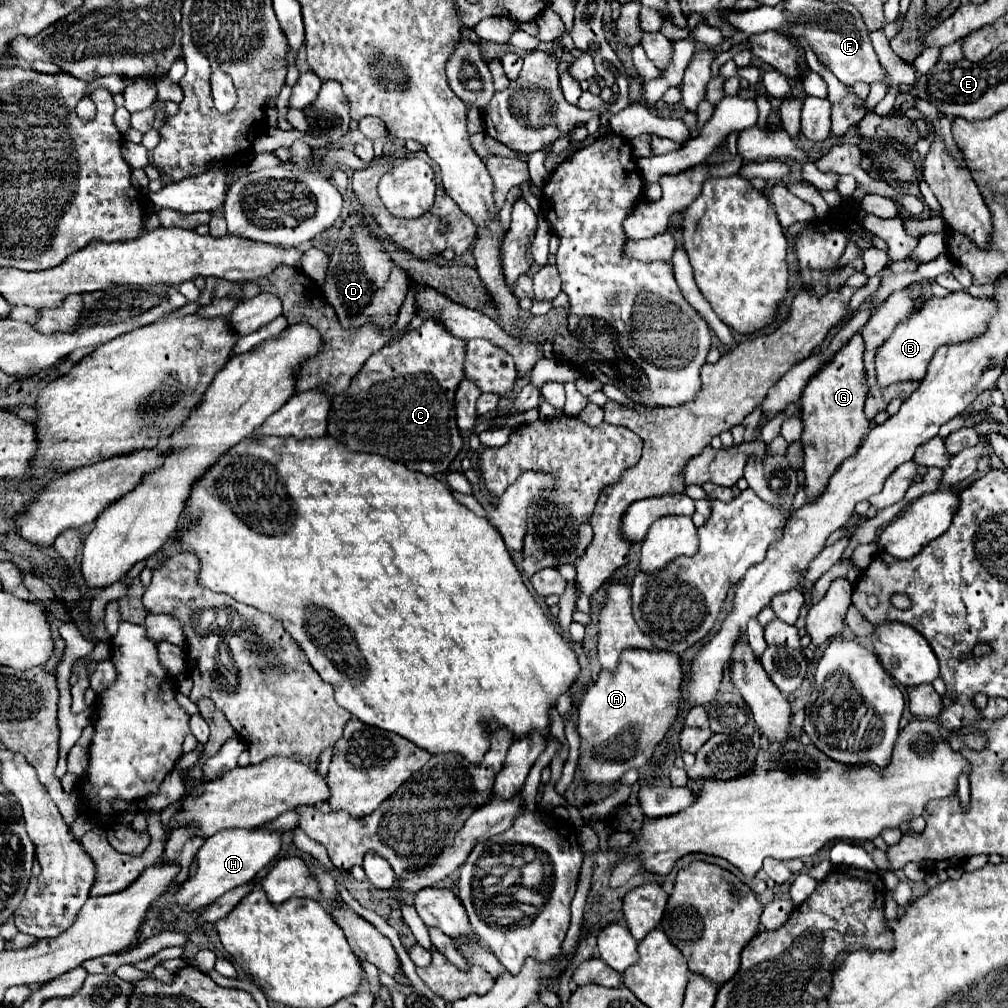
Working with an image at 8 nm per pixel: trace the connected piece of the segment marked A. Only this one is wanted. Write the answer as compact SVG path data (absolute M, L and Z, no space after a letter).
M624 651L616 675L600 673L578 707L576 731L580 735L580 753L586 753L586 763L578 763L578 771L584 783L608 787L626 771L648 763L652 747L660 743L676 719L680 681L682 663L676 653L666 651Z

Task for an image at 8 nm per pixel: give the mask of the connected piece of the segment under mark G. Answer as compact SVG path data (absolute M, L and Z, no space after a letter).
M856 333L834 357L806 383L800 409L802 409L802 443L804 443L804 473L806 473L806 493L808 499L814 499L824 491L830 475L836 467L848 459L848 455L856 453L856 447L862 443L862 437L868 433L868 419L864 417L864 399L868 393L864 365L862 365L864 341L862 335Z

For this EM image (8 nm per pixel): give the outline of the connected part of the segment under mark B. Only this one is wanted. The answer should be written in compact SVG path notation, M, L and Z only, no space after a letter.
M966 291L950 293L948 297L930 297L926 303L896 331L890 335L890 339L876 351L876 375L880 387L888 387L892 383L900 381L920 381L924 379L928 365L938 351L938 347L964 343L968 339L976 339L986 333L988 319L1000 309L998 301L992 297L972 297Z

